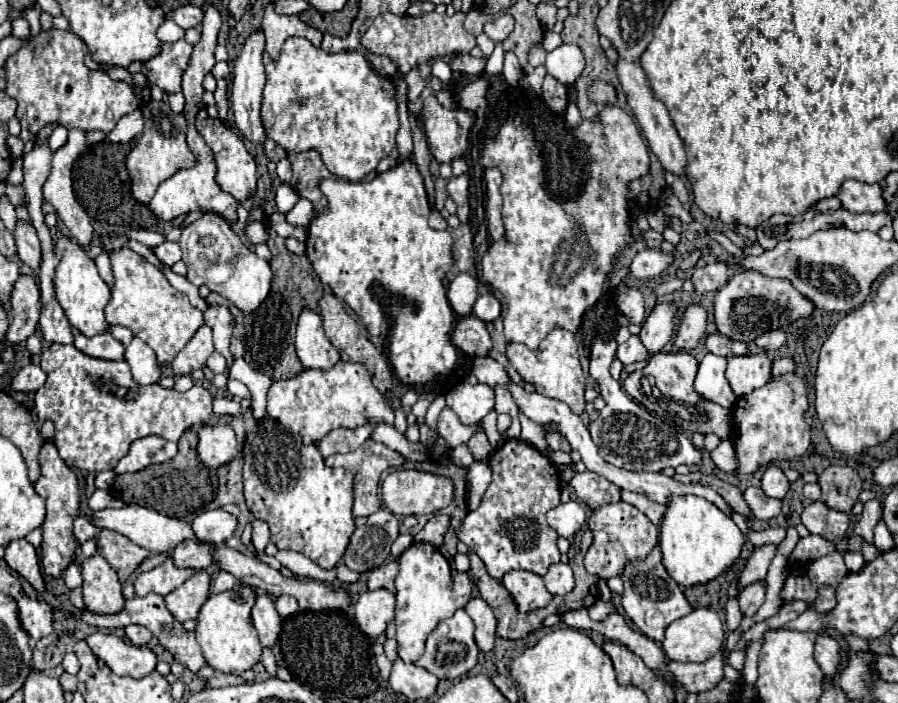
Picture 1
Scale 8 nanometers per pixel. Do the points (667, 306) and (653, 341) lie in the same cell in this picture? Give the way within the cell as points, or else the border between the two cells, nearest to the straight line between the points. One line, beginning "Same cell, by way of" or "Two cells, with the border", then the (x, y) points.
Same cell, by way of (658, 339)

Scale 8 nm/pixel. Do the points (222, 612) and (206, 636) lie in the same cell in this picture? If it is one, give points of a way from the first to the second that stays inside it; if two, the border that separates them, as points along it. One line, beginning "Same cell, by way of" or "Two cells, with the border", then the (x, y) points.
Same cell, by way of (212, 622)

